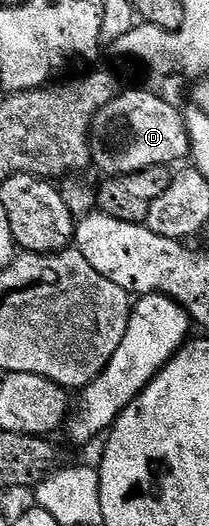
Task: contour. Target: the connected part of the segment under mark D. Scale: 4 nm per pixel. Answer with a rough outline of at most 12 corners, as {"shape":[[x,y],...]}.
{"shape":[[119,91],[94,116],[103,177],[190,155],[186,117],[154,92]]}

